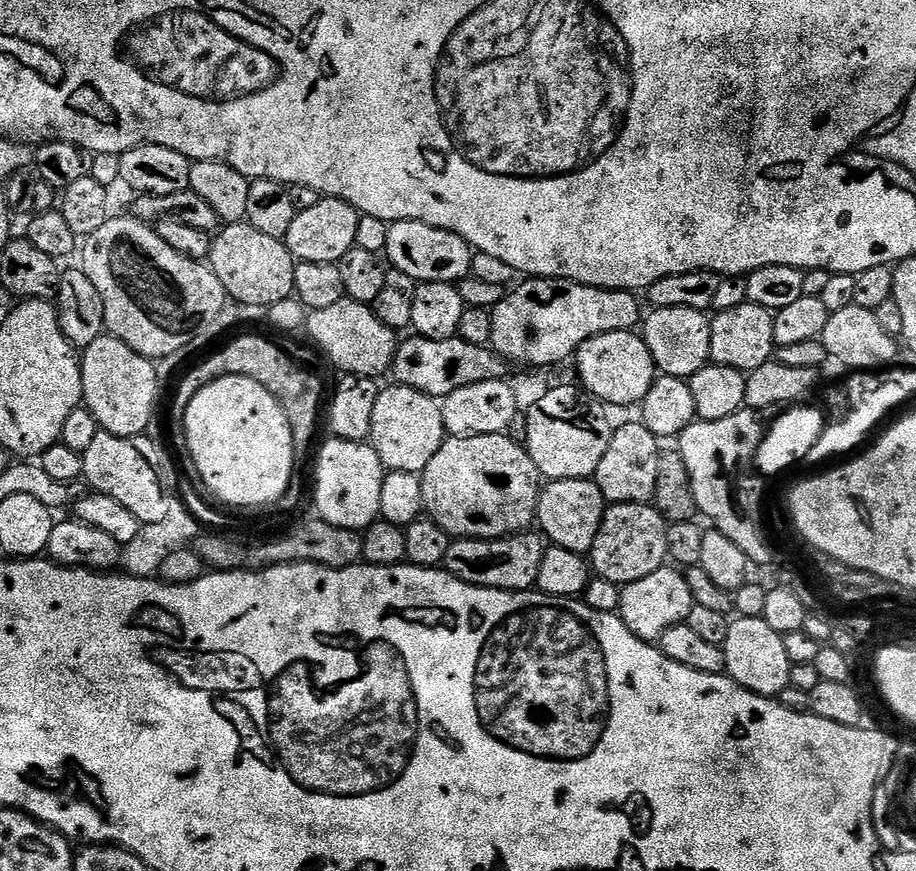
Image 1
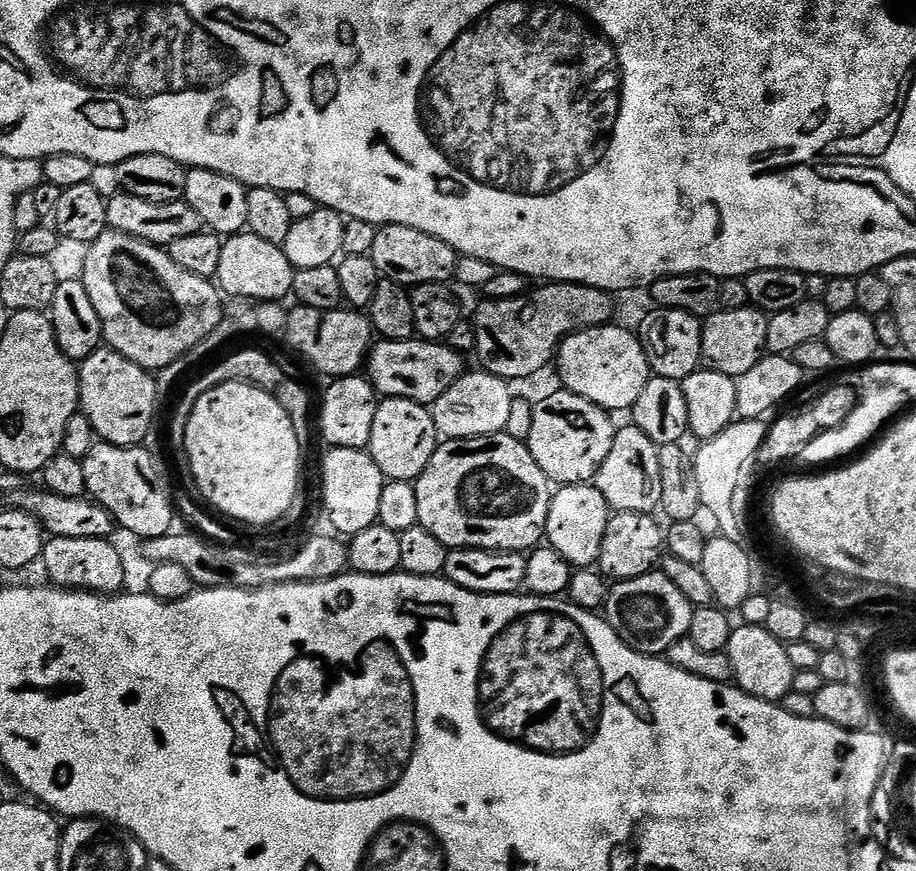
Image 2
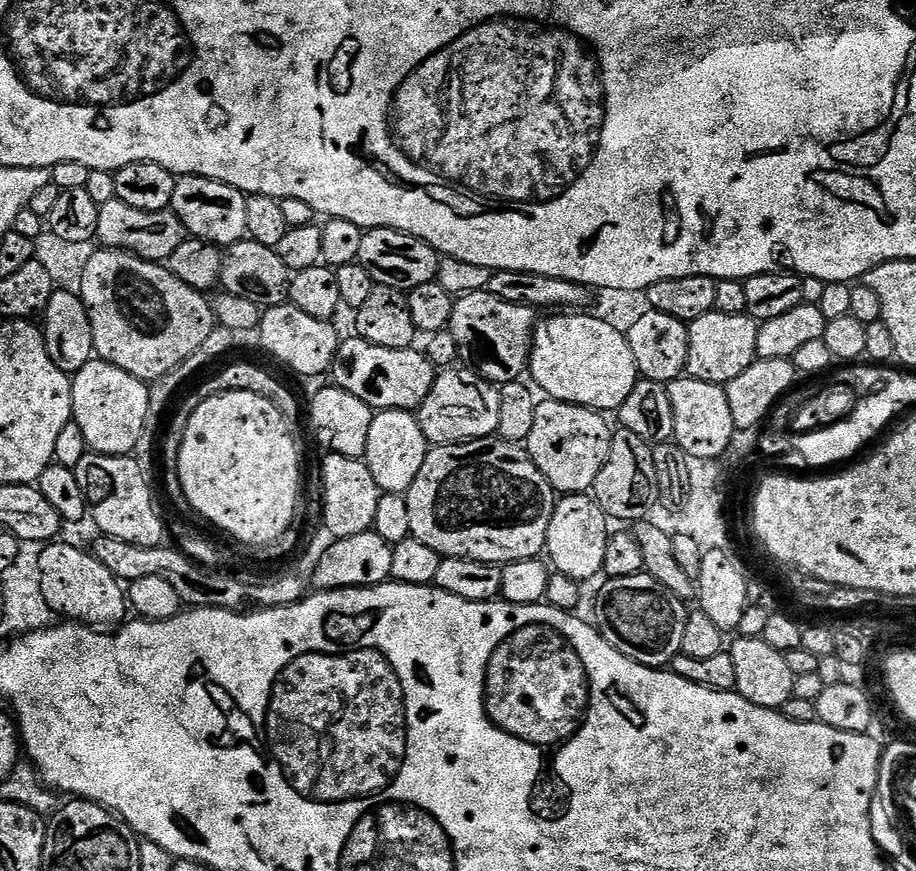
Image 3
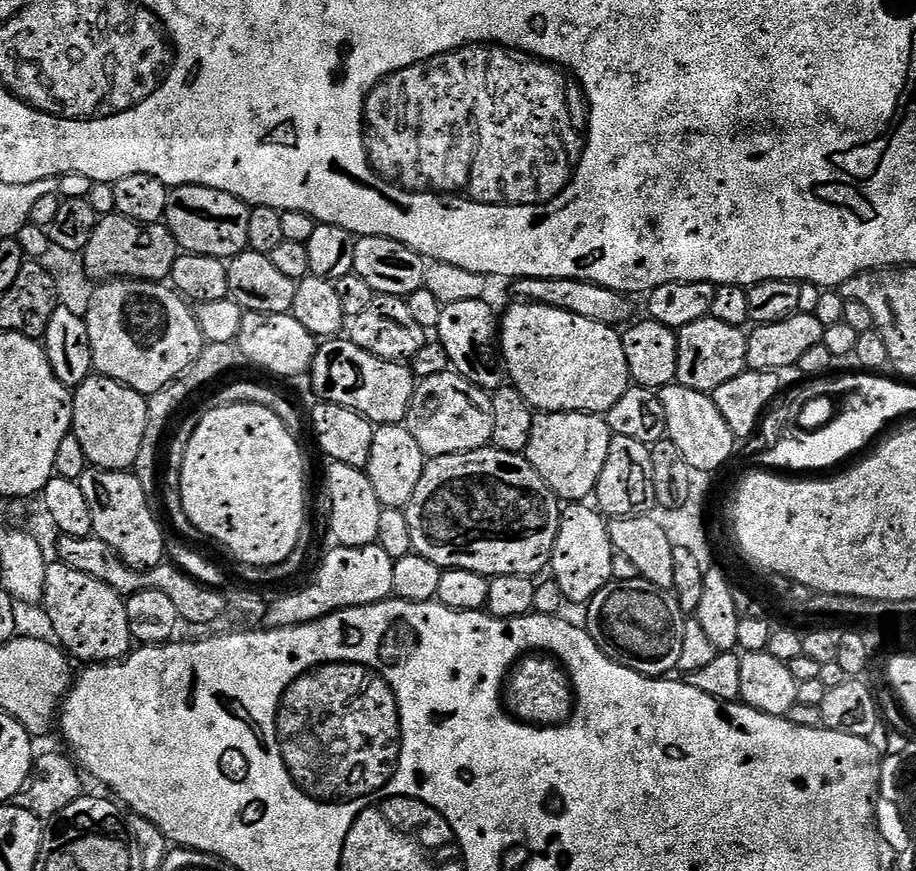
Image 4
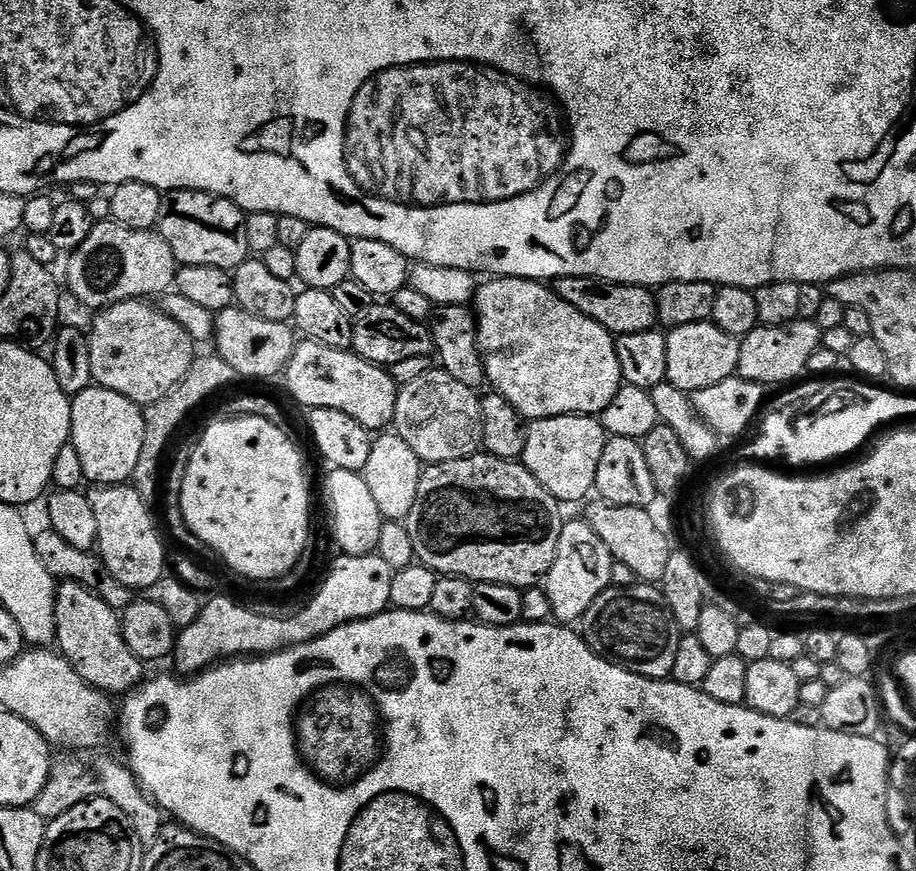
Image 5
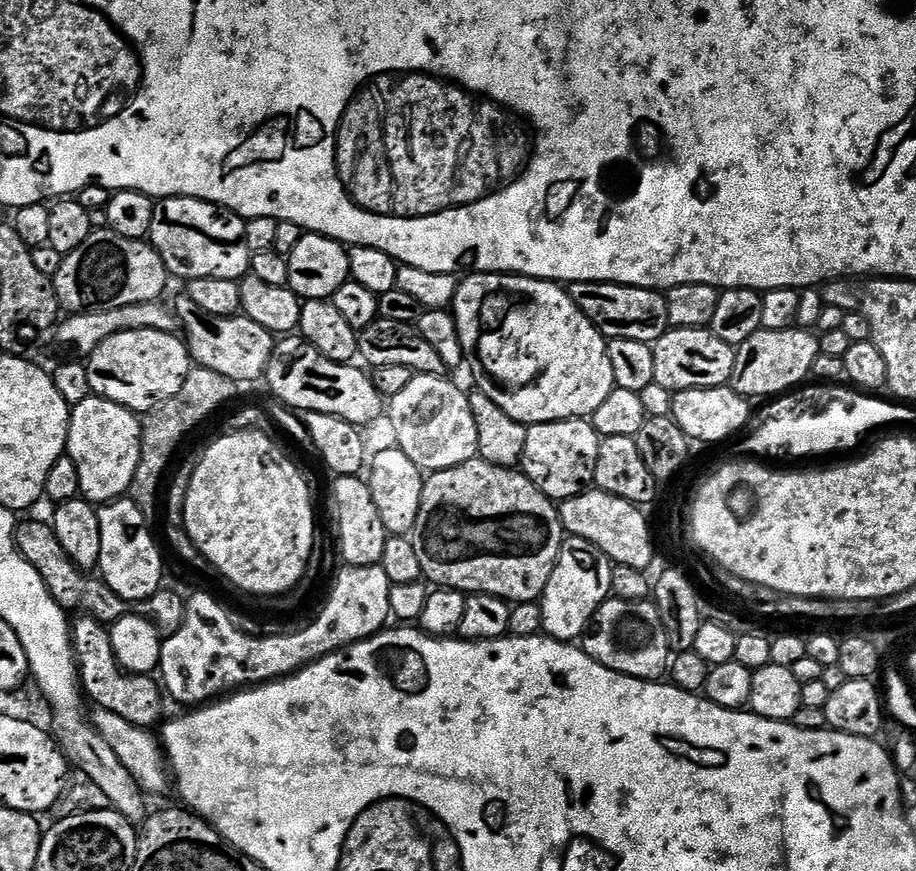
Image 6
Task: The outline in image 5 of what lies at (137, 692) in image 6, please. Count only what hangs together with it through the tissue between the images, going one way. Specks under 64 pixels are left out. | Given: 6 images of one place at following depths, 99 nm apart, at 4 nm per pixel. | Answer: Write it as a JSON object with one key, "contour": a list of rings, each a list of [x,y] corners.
{"contour":[[[65,580],[57,591],[55,647],[91,688],[112,698],[123,698],[136,691],[146,679],[145,661],[139,660],[134,650],[126,646],[120,618],[117,609],[106,606],[96,592],[83,588],[78,582]]]}

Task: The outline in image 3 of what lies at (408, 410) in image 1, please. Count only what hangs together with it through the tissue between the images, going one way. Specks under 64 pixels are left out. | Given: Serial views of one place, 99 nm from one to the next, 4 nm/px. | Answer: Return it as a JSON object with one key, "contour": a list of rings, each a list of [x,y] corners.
{"contour":[[[402,410],[377,411],[370,422],[370,438],[366,438],[366,454],[362,459],[368,465],[370,474],[374,474],[374,482],[381,493],[406,494],[410,486],[414,486],[418,470],[422,470],[422,462],[426,462],[429,447],[419,419],[413,413]]]}

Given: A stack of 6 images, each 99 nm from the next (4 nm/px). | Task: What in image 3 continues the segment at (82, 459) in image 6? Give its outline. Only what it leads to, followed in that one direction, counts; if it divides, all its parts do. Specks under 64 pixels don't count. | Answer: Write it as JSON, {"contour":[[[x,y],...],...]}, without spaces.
{"contour":[[[94,358],[71,377],[72,419],[82,429],[89,449],[107,456],[131,456],[144,433],[150,410],[149,385],[118,370],[110,362]]]}

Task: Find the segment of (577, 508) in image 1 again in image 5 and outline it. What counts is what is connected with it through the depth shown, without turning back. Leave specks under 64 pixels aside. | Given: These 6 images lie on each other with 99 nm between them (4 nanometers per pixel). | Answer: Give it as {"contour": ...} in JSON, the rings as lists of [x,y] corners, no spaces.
{"contour":[[[569,519],[562,526],[556,561],[546,577],[552,615],[561,625],[572,626],[575,625],[575,620],[576,623],[583,621],[586,610],[594,606],[594,598],[598,598],[598,594],[602,594],[607,588],[613,587],[613,563],[606,542],[602,542],[602,538],[598,538],[598,534],[590,530],[587,519]]]}

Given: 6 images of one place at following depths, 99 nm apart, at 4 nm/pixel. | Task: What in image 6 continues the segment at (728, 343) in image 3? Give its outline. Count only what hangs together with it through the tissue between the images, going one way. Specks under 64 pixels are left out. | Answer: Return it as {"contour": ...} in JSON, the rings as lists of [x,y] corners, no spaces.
{"contour":[[[711,327],[707,328],[669,328],[658,342],[652,345],[654,350],[654,378],[658,386],[670,393],[682,390],[706,390],[722,388],[731,381],[734,374],[736,348],[722,342]]]}

